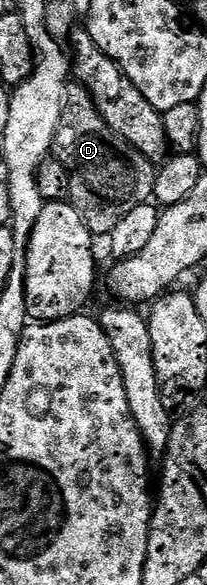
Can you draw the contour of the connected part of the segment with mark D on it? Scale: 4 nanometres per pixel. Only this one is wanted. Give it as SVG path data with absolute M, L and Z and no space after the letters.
M78 82L68 83L63 93L53 156L69 174L70 203L96 237L106 237L129 210L154 197L156 165L108 126L91 95Z

